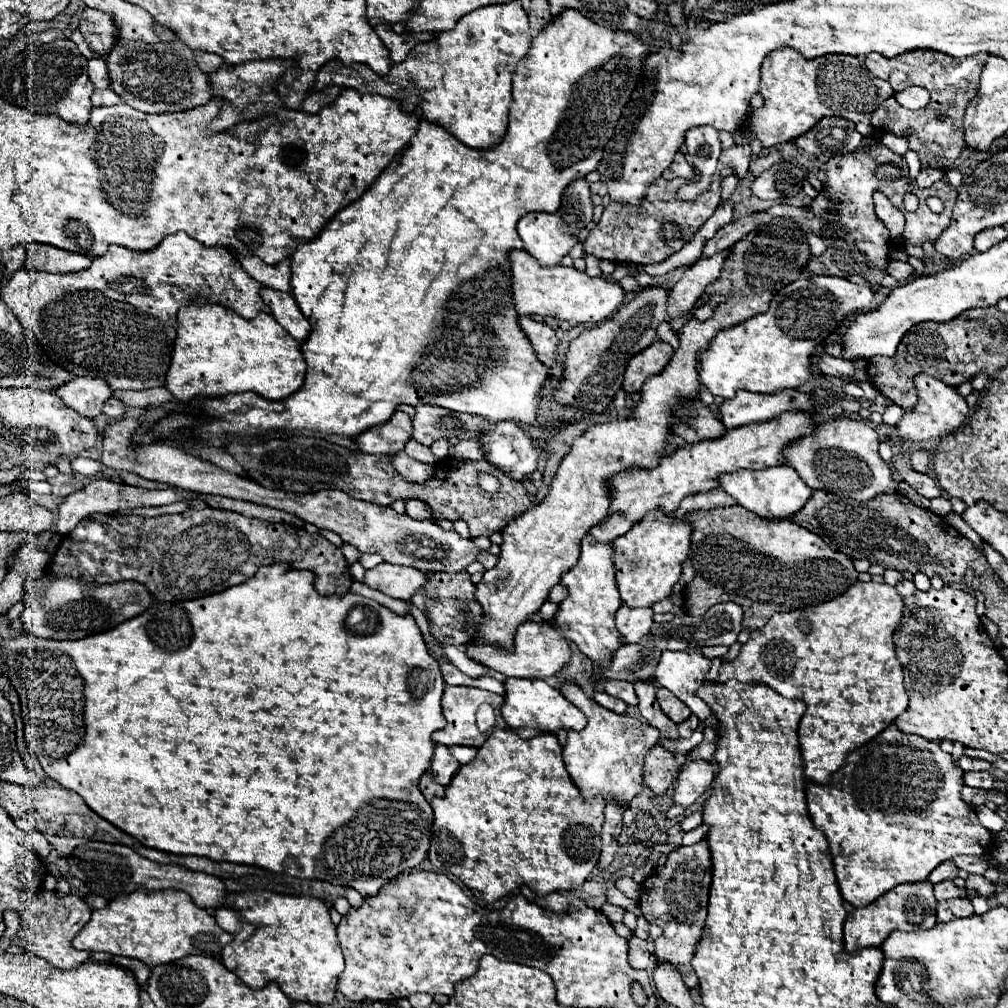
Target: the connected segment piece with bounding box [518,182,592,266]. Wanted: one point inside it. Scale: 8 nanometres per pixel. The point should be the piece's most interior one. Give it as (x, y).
(547, 237)

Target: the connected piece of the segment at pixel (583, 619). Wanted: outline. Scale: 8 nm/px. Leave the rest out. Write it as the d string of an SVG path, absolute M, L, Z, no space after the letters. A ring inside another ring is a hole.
M590 534L582 538L578 564L560 578L562 586L566 586L568 590L568 596L564 602L560 602L558 612L554 614L554 622L560 628L560 632L564 632L564 636L570 642L574 642L580 648L580 652L586 654L598 666L610 666L610 654L618 646L622 646L622 638L618 638L614 626L614 614L624 602L616 588L612 554L612 544L602 544Z

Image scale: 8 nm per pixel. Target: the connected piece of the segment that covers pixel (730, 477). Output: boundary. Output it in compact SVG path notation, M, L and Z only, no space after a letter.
M774 466L764 470L736 470L730 474L724 474L720 478L720 486L738 500L740 506L746 510L766 518L766 520L782 520L794 516L798 510L804 508L808 498L812 496L812 488L806 486L806 482L798 476L798 472L792 466Z

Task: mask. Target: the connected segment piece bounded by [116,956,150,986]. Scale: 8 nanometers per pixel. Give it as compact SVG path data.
M116 956L116 964L122 966L122 968L126 968L126 970L130 970L140 986L146 986L150 968L148 968L144 962L138 962L138 960L132 960L132 958L120 958L120 956Z

